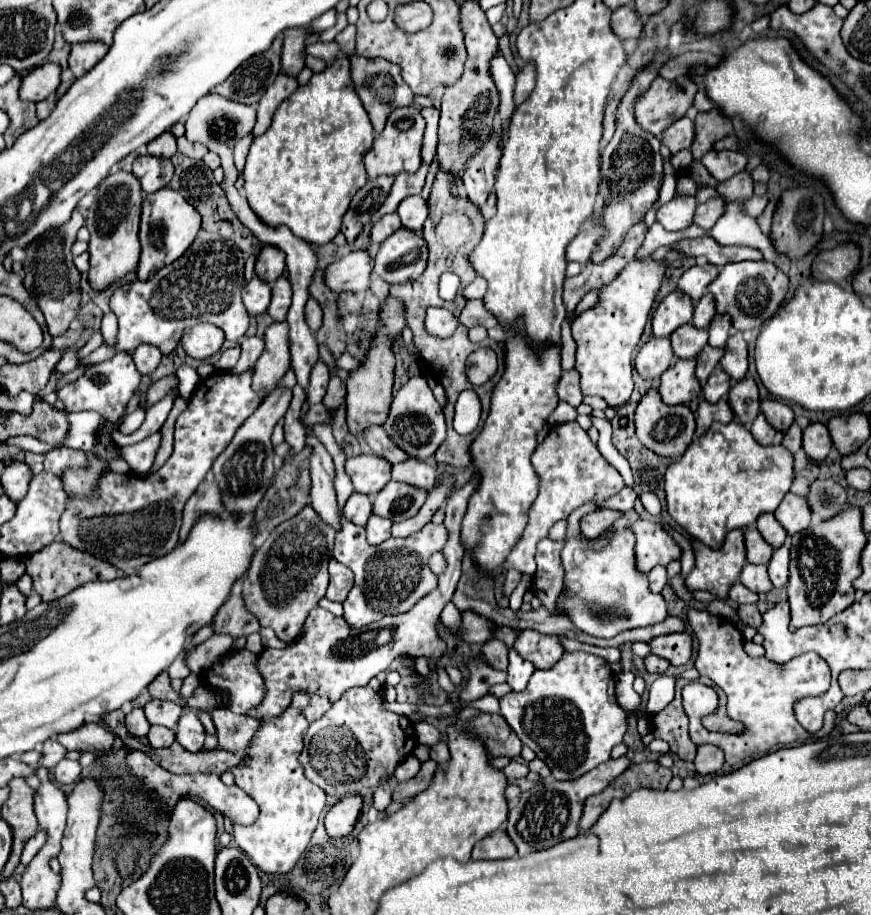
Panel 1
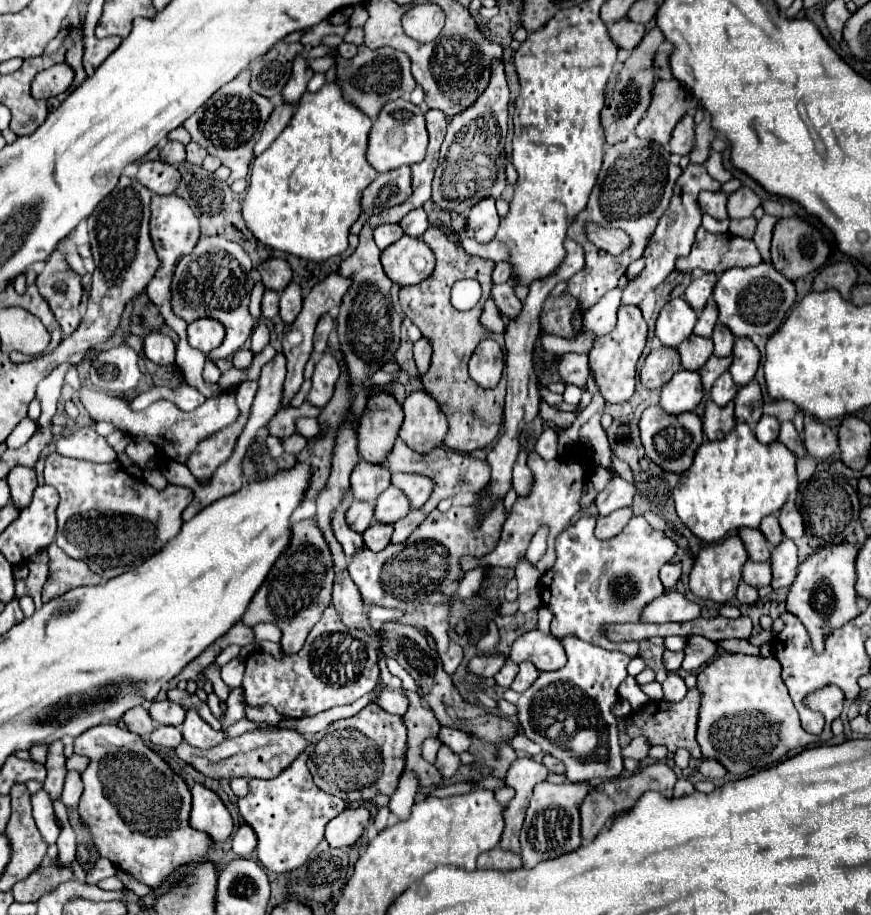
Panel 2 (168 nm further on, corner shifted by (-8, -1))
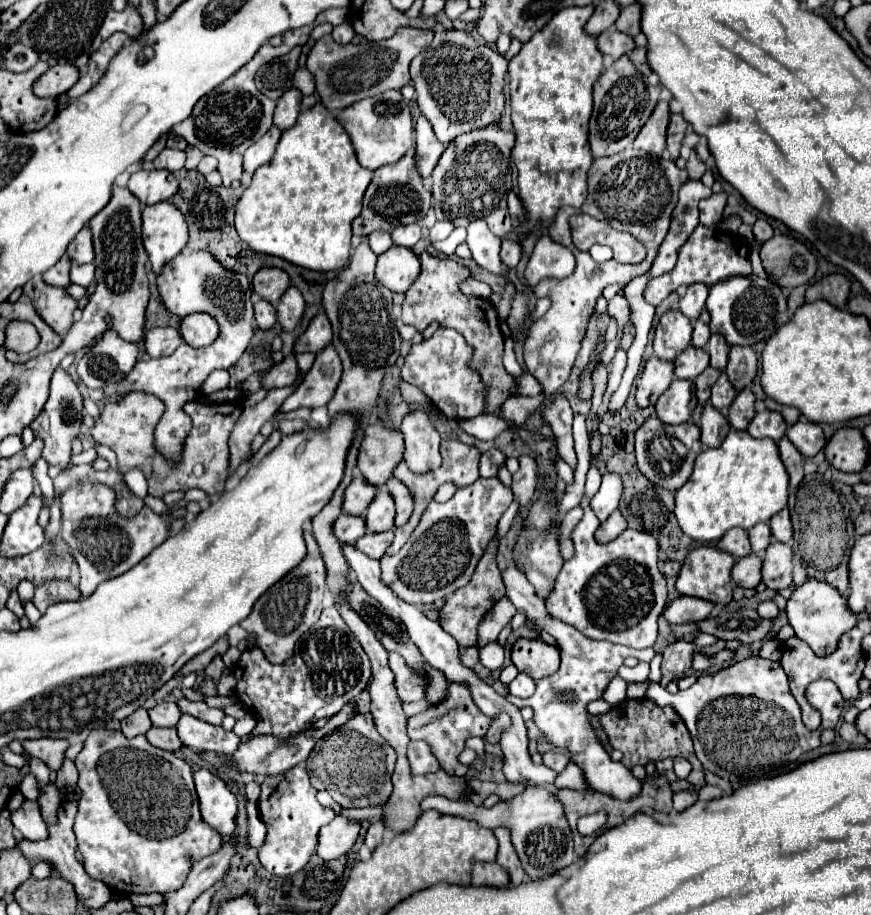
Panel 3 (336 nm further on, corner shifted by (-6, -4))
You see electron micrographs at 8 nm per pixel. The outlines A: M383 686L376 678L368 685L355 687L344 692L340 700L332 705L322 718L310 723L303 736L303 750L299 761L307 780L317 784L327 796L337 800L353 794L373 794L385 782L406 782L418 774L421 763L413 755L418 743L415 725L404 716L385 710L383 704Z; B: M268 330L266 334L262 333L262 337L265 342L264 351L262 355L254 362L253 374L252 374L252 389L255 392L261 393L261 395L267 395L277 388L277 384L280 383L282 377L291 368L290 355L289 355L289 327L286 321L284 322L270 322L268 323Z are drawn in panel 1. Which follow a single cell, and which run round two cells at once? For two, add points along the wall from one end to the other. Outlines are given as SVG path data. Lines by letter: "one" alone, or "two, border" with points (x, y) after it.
A: two, border (412, 754), (410, 753), (394, 769), (394, 781)
B: one

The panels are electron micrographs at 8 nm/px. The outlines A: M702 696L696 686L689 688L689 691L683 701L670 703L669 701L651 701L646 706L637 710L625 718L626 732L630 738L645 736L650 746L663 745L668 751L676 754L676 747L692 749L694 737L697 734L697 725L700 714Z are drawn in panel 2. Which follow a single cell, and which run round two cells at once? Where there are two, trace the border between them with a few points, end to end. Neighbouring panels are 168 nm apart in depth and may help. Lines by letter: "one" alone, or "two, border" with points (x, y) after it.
A: one

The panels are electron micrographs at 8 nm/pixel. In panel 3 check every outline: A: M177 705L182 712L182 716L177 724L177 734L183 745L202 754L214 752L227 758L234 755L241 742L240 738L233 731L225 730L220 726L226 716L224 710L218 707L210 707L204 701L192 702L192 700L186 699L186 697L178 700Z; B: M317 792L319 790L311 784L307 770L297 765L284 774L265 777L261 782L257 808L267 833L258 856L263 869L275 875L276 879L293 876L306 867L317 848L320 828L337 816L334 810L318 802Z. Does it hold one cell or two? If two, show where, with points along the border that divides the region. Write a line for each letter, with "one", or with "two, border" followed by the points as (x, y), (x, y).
A: two, border (182, 714), (188, 713), (204, 721), (219, 725)
B: one

